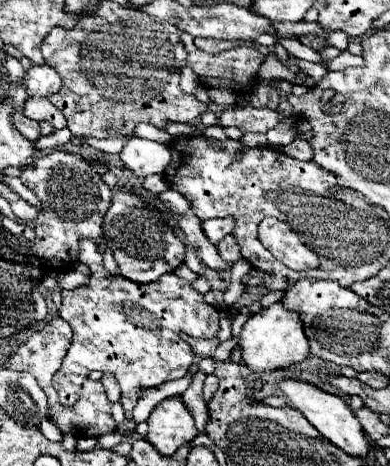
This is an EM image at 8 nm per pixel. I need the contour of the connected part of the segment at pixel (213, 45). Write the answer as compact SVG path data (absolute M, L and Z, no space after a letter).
M201 39L201 41L195 41L195 45L197 45L201 51L207 51L207 53L221 53L221 51L225 51L225 49L231 49L231 47L241 45L241 41L217 41L217 39Z

